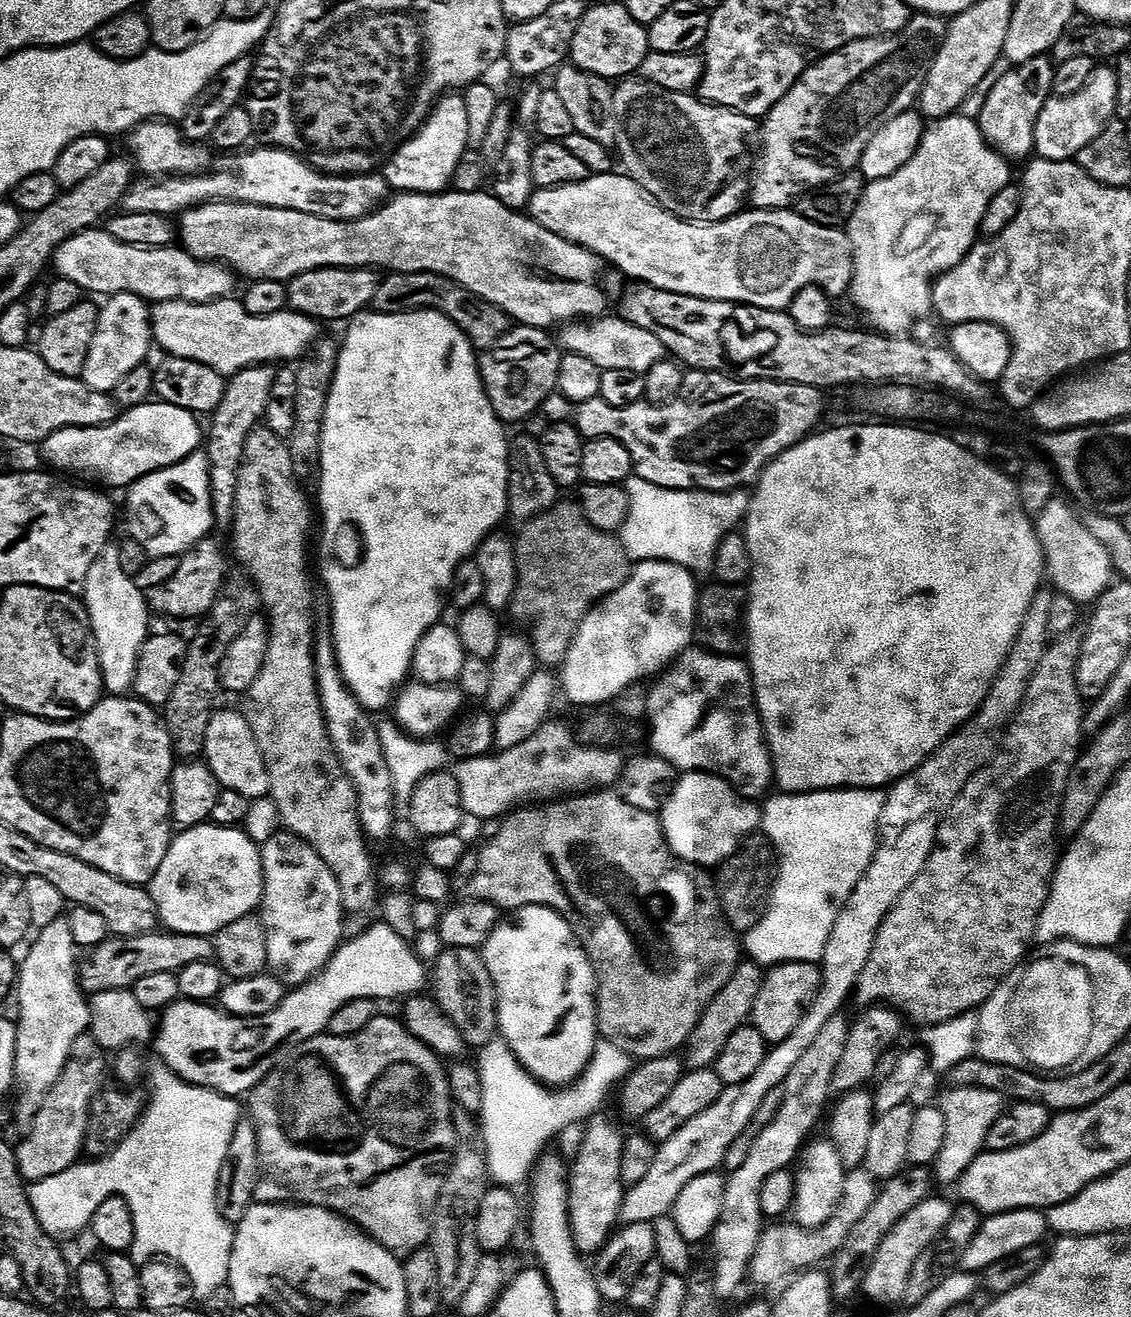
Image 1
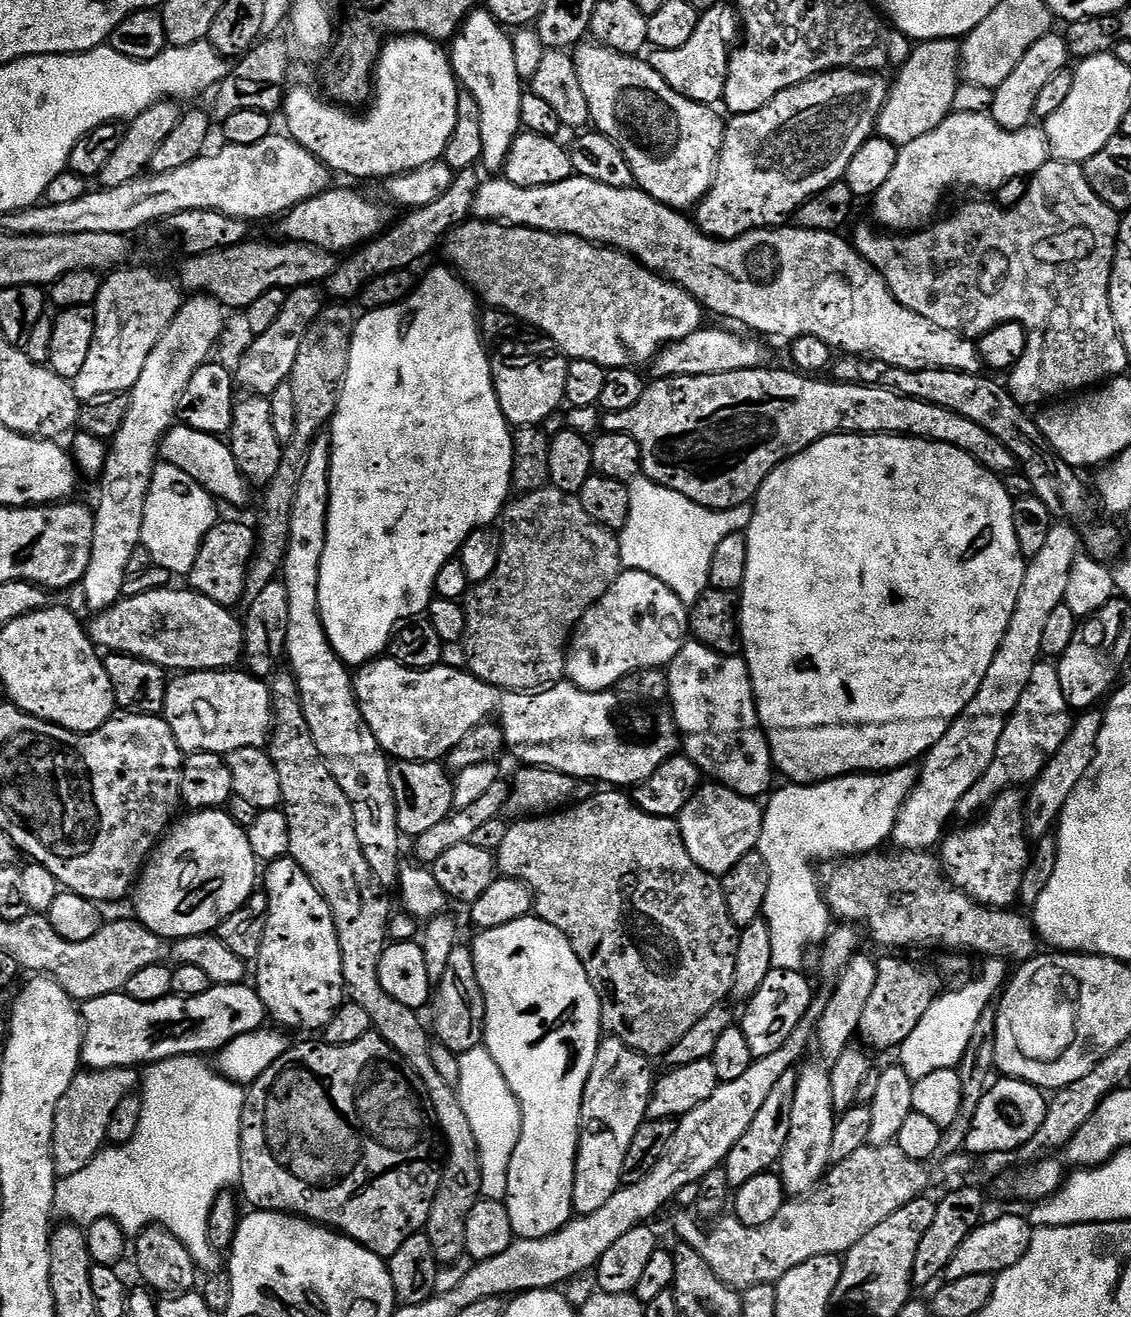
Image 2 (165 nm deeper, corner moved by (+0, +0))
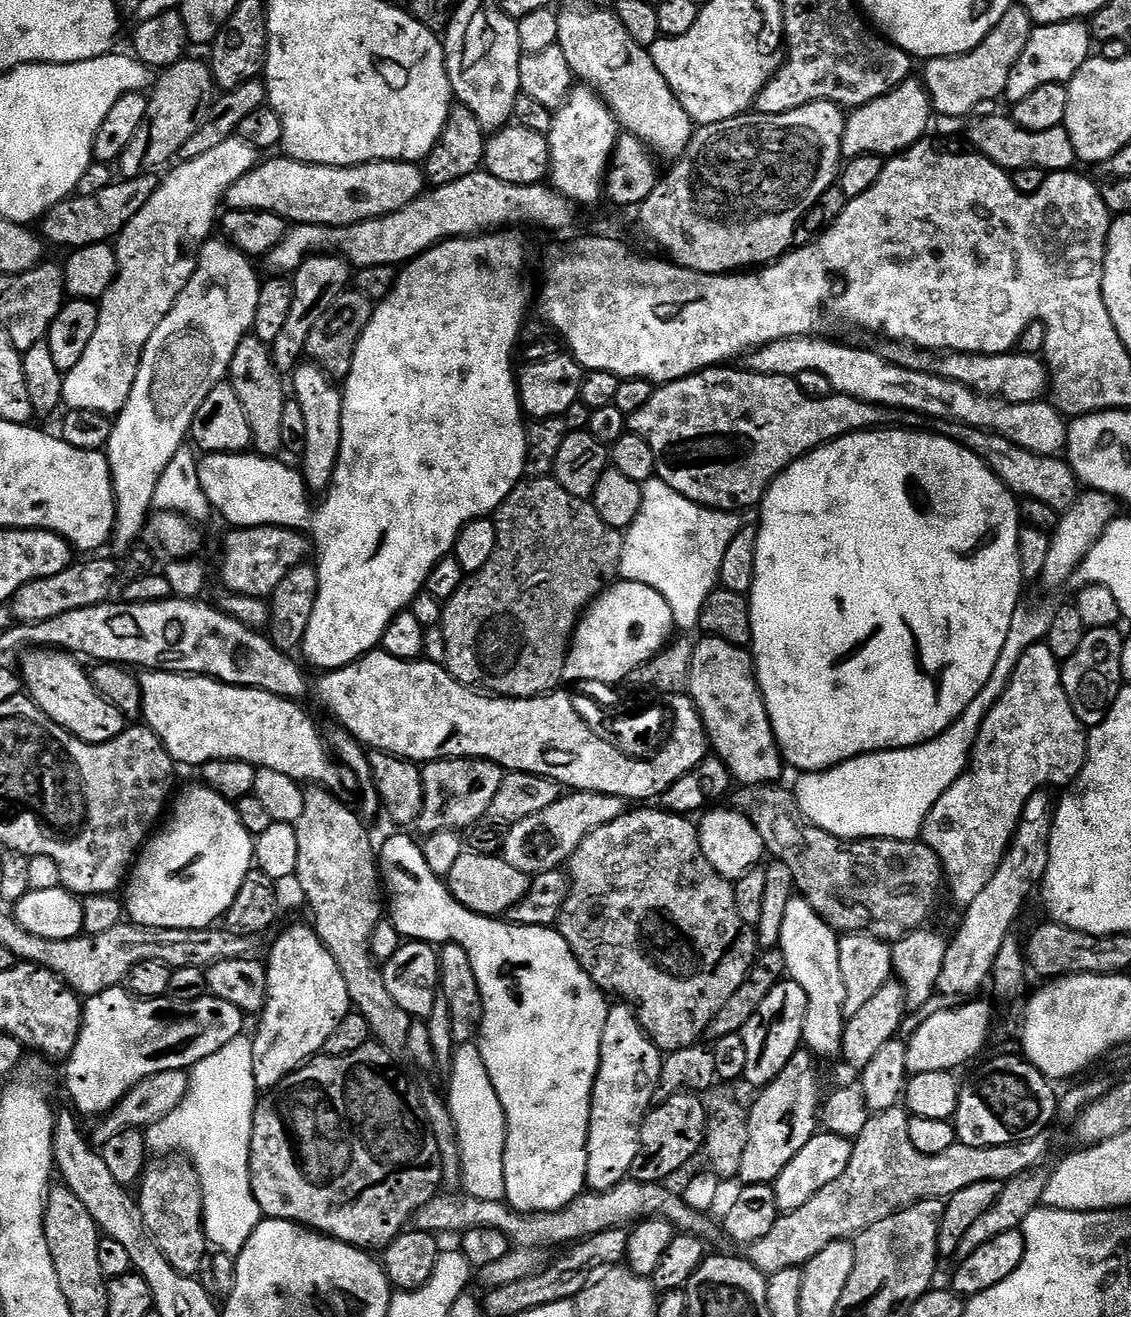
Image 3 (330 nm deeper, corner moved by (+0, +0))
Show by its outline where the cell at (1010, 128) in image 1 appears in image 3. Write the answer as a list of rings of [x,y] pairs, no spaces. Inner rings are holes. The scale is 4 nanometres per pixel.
[[[1063,20],[1057,24],[1033,27],[1030,42],[1026,42],[1026,50],[1022,50],[1018,62],[1014,62],[1010,70],[1010,79],[1006,81],[1003,99],[1013,105],[1022,102],[1022,98],[1028,97],[1033,90],[1039,90],[1041,86],[1067,85],[1093,52],[1092,30],[1084,20]]]

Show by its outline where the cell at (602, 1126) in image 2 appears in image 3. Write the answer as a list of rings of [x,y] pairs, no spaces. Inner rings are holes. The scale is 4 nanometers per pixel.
[[[623,1002],[611,1005],[606,1014],[606,1026],[602,1026],[600,1043],[600,1065],[592,1087],[592,1109],[588,1127],[588,1153],[586,1154],[586,1176],[584,1183],[593,1192],[605,1192],[629,1179],[634,1158],[640,1145],[640,1128],[657,1099],[656,1088],[660,1084],[662,1053],[656,1044],[644,1033],[638,1018]]]

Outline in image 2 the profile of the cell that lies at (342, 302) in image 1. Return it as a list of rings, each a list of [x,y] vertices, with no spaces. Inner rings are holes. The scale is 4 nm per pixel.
[[[467,168],[455,173],[450,190],[446,190],[446,194],[442,194],[442,198],[438,198],[438,202],[425,208],[409,211],[405,215],[408,217],[401,224],[394,225],[395,223],[393,223],[375,240],[363,245],[359,250],[353,251],[345,259],[349,259],[345,264],[343,261],[336,267],[326,281],[327,295],[340,302],[348,302],[351,301],[351,296],[352,299],[359,297],[362,289],[376,276],[411,269],[413,267],[411,264],[416,264],[423,256],[430,255],[439,244],[441,247],[442,241],[448,233],[458,225],[465,223],[473,215],[474,198],[478,194],[481,183],[482,176],[476,168]]]

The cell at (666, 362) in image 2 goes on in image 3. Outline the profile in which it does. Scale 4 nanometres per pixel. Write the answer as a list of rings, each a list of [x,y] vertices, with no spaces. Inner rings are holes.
[[[795,336],[794,338],[782,338],[781,340],[775,340],[770,342],[766,346],[755,349],[747,353],[746,364],[747,371],[757,372],[758,374],[766,374],[767,376],[791,376],[796,377],[798,374],[802,374],[802,370],[815,370],[817,374],[823,374],[827,380],[830,381],[830,386],[832,387],[833,393],[849,396],[854,398],[858,402],[866,402],[867,404],[876,404],[879,408],[886,408],[889,410],[895,410],[895,408],[901,408],[904,412],[913,412],[916,416],[929,416],[932,420],[944,420],[943,422],[951,422],[953,424],[966,424],[969,428],[981,428],[984,432],[996,432],[1002,438],[1006,438],[1010,442],[1014,442],[1019,446],[1019,448],[1025,448],[1030,450],[1034,454],[1042,454],[1043,456],[1060,456],[1061,453],[1065,451],[1066,445],[1068,443],[1068,426],[1069,421],[1066,419],[1064,413],[1060,412],[1051,402],[1045,402],[1044,400],[1035,400],[1034,402],[1022,402],[1021,404],[1011,404],[1005,400],[995,400],[989,396],[983,396],[978,394],[974,390],[970,390],[970,386],[962,386],[962,382],[954,382],[950,378],[942,378],[938,374],[933,372],[919,372],[918,370],[910,370],[909,368],[903,368],[897,364],[892,363],[891,360],[885,358],[883,355],[880,356],[876,352],[871,352],[868,348],[851,348],[848,344],[835,344],[832,340],[820,340],[824,338],[819,338],[815,336]]]

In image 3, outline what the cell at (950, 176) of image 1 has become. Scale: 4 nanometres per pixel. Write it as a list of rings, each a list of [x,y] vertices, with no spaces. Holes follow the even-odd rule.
[[[997,114],[985,116],[975,121],[972,128],[973,149],[978,150],[979,155],[1005,170],[1015,170],[1034,166],[1044,169],[1045,173],[1069,171],[1077,163],[1076,151],[1070,142],[1070,134],[1062,126],[1054,130],[1042,130],[1031,132],[1022,130],[1007,115]]]

